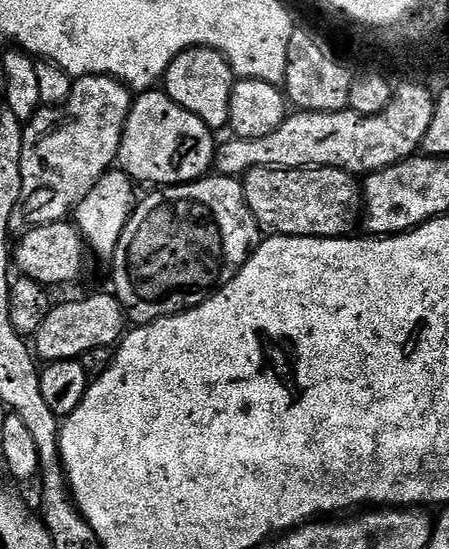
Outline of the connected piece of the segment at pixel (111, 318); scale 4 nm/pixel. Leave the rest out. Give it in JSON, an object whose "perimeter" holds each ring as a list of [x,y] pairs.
{"perimeter":[[[99,292],[96,296],[87,296],[84,300],[71,300],[68,304],[59,304],[48,311],[47,317],[39,323],[33,333],[33,352],[40,361],[79,360],[83,353],[95,348],[110,349],[120,343],[124,335],[125,313],[114,295]]]}

